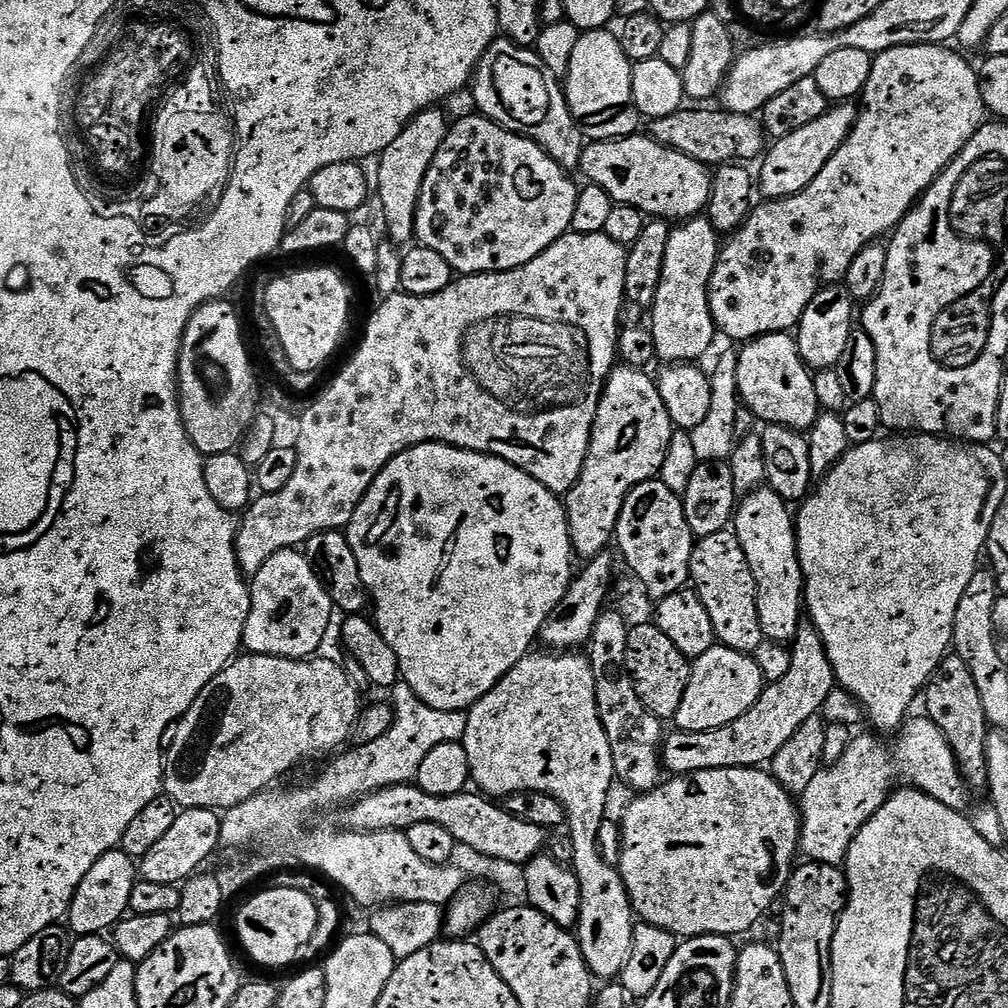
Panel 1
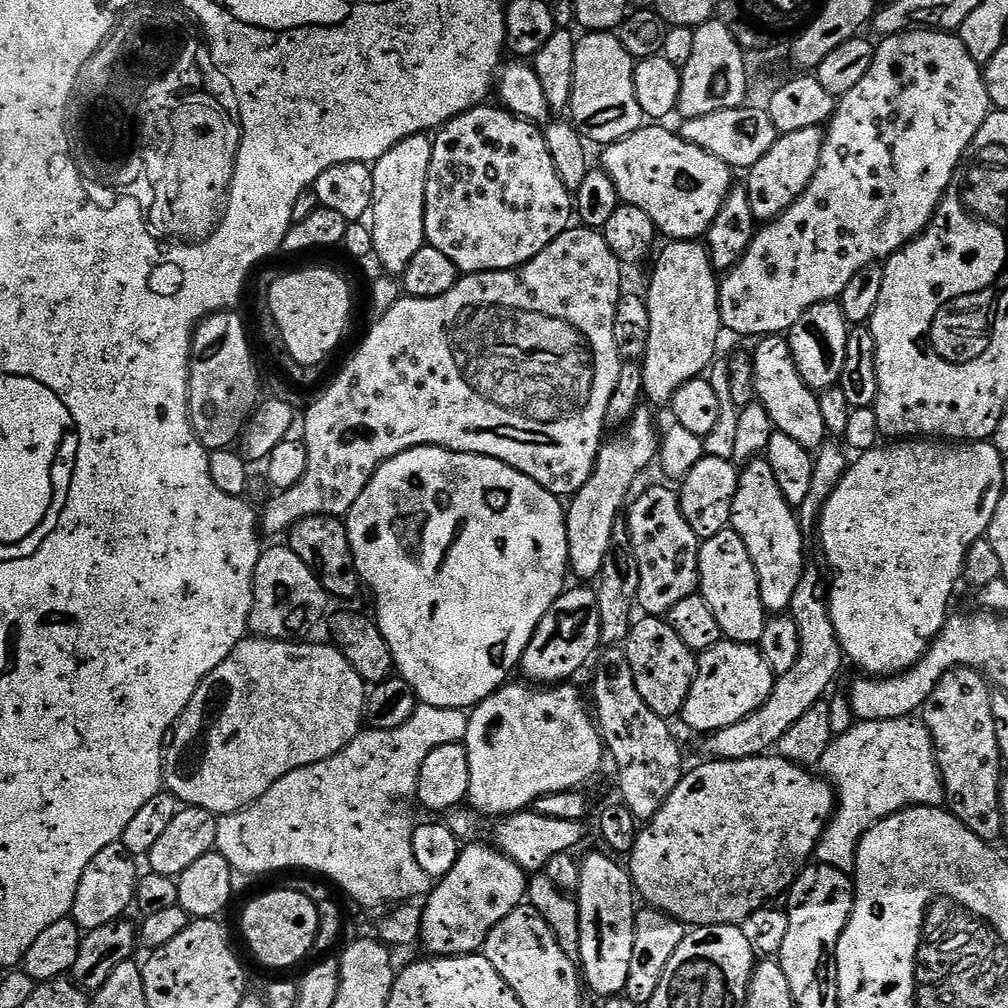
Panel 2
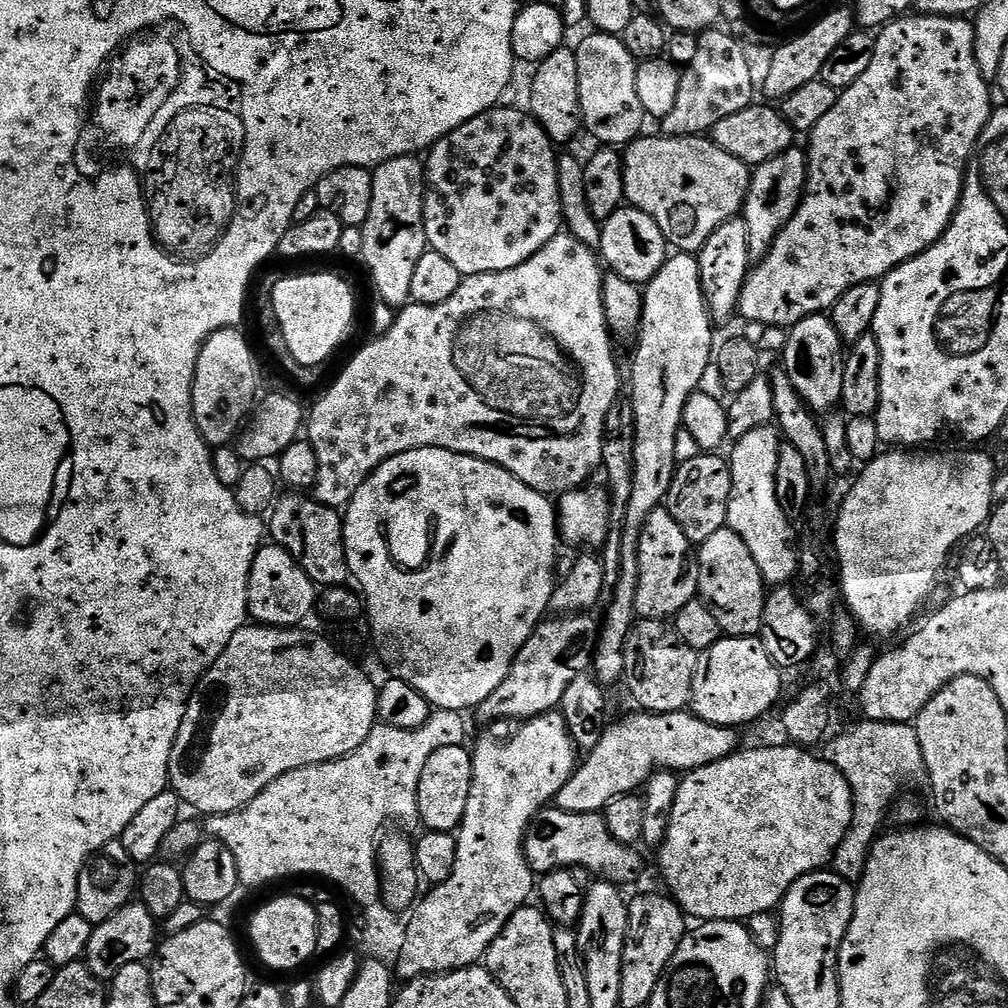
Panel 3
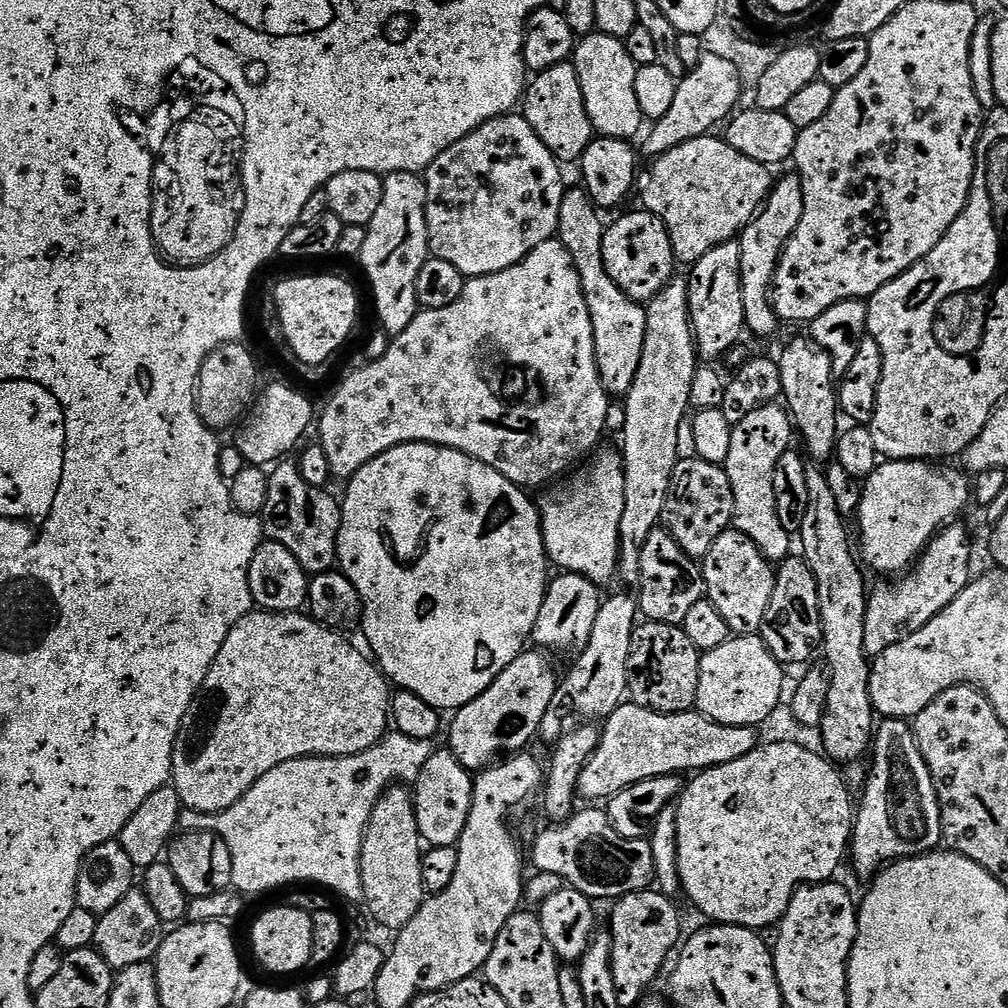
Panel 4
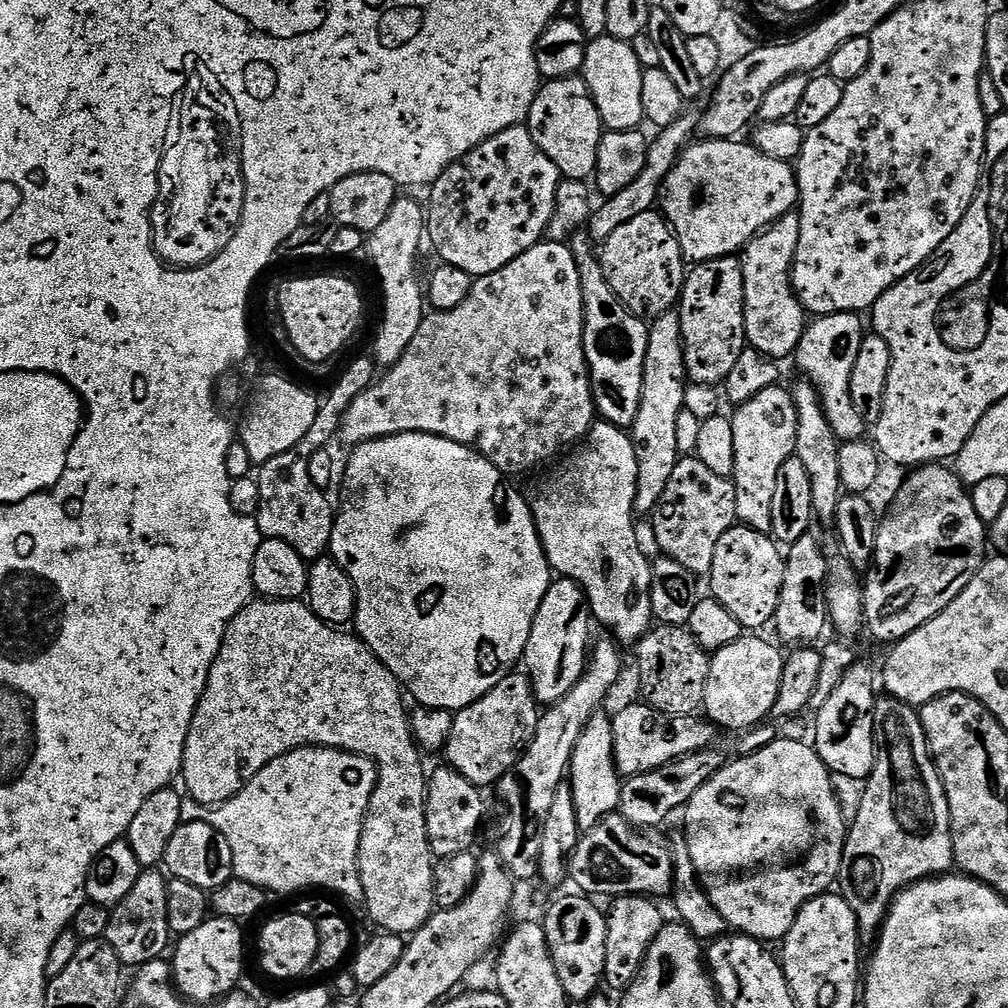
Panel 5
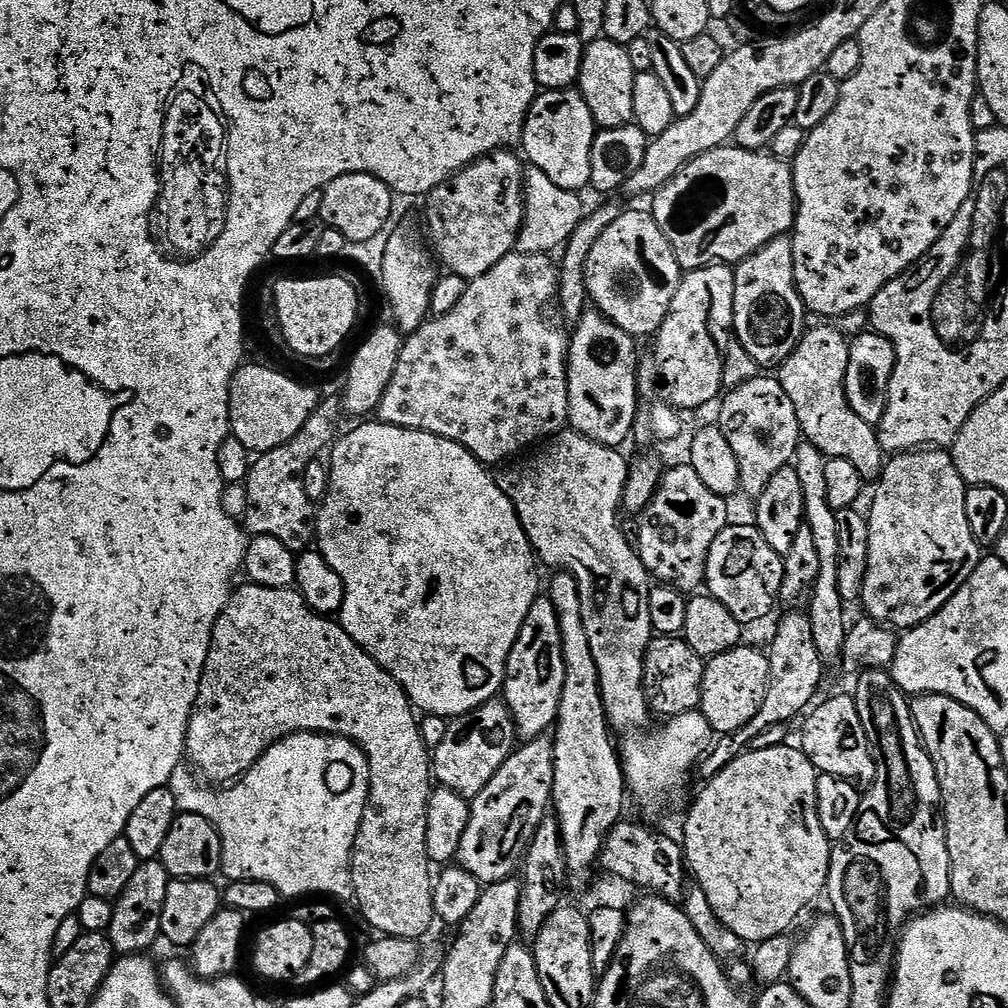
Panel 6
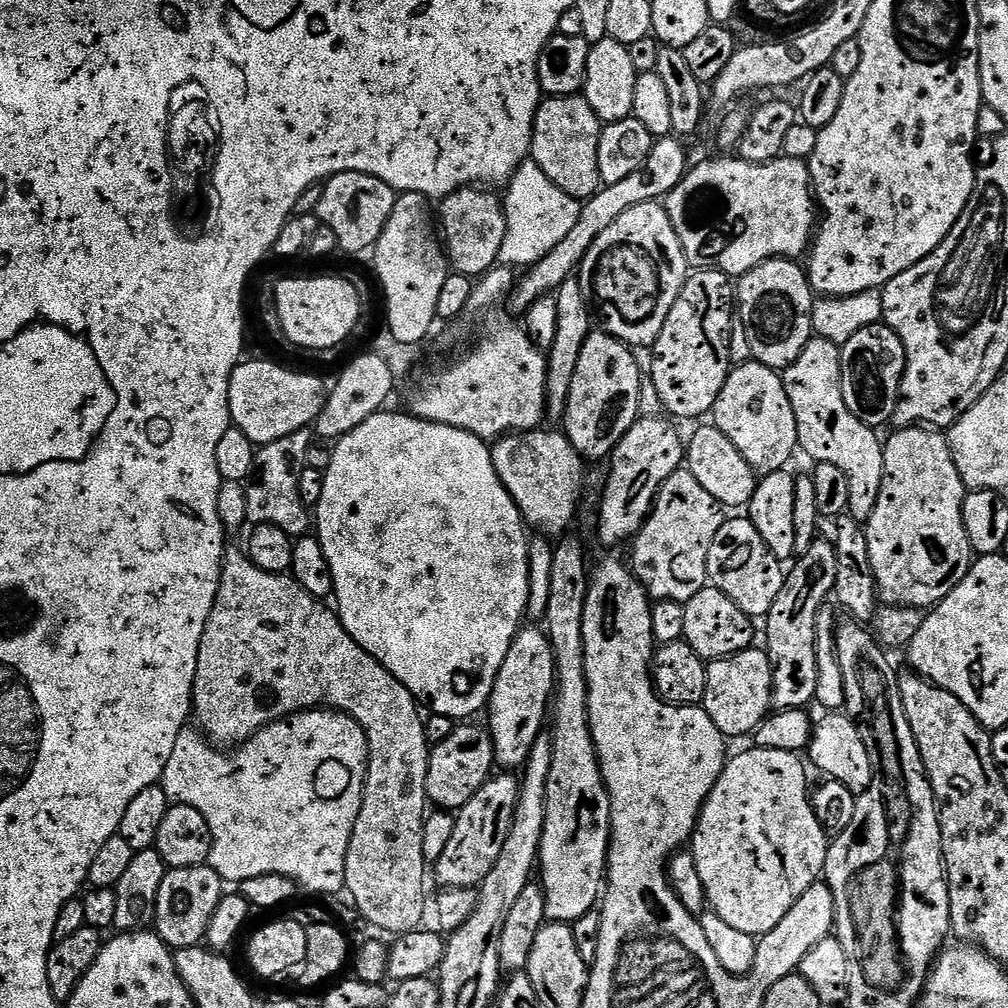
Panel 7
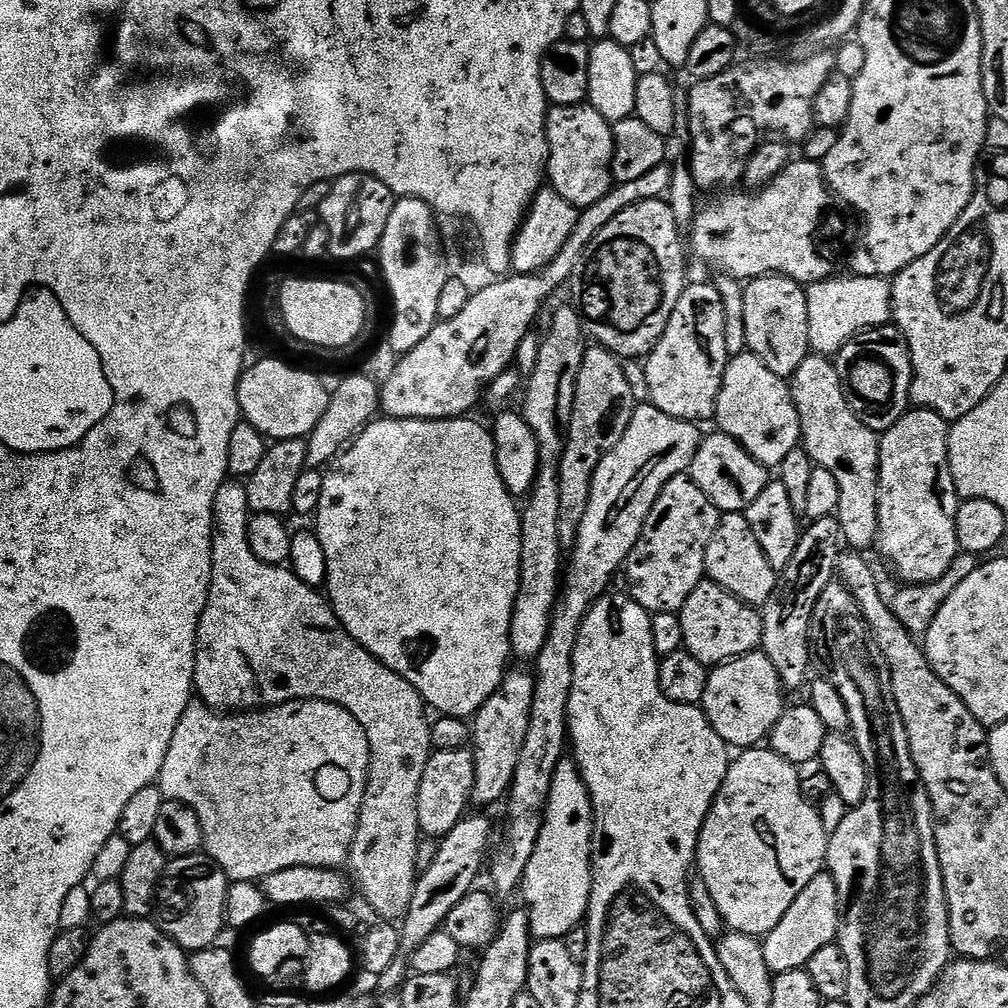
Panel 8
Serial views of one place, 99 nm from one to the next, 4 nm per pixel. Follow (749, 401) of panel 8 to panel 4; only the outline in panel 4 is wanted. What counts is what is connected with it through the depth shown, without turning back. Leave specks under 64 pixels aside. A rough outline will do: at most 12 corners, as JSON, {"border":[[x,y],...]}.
{"border":[[763,404],[732,425],[722,465],[735,531],[769,562],[793,537],[778,522],[776,467],[793,447],[791,415]]}

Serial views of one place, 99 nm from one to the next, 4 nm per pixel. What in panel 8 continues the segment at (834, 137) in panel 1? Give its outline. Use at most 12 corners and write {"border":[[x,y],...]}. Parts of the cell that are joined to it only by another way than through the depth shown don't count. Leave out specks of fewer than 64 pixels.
{"border":[[744,284],[747,351],[792,377],[810,355],[805,285]]}

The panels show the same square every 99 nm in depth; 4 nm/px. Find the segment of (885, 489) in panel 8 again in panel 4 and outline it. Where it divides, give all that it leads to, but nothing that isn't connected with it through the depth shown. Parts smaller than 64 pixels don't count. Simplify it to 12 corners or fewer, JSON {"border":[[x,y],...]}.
{"border":[[960,522],[871,589],[864,651],[922,630],[973,579]]}

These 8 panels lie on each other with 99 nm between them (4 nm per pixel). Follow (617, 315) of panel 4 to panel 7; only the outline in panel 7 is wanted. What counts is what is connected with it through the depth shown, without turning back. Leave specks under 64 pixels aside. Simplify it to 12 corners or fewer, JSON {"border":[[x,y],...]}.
{"border":[[594,330],[562,431],[611,457],[640,416],[637,353]]}

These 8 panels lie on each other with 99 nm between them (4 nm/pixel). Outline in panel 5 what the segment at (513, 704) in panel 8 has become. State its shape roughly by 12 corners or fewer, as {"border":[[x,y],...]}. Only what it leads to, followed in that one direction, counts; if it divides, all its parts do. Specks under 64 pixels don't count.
{"border":[[556,578],[538,606],[522,664],[537,705],[580,681],[584,640],[560,632],[582,612],[575,582]]}

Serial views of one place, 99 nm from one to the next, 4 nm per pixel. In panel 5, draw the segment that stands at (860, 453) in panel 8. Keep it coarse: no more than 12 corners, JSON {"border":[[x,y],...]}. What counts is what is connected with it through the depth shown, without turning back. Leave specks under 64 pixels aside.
{"border":[[855,312],[817,316],[794,361],[837,441],[859,440],[850,370],[866,328]]}

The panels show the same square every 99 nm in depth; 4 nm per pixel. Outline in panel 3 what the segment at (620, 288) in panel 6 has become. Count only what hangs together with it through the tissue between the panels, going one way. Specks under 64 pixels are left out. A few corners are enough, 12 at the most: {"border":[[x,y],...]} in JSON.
{"border":[[621,206],[600,230],[599,255],[643,286],[670,245],[650,214]]}

